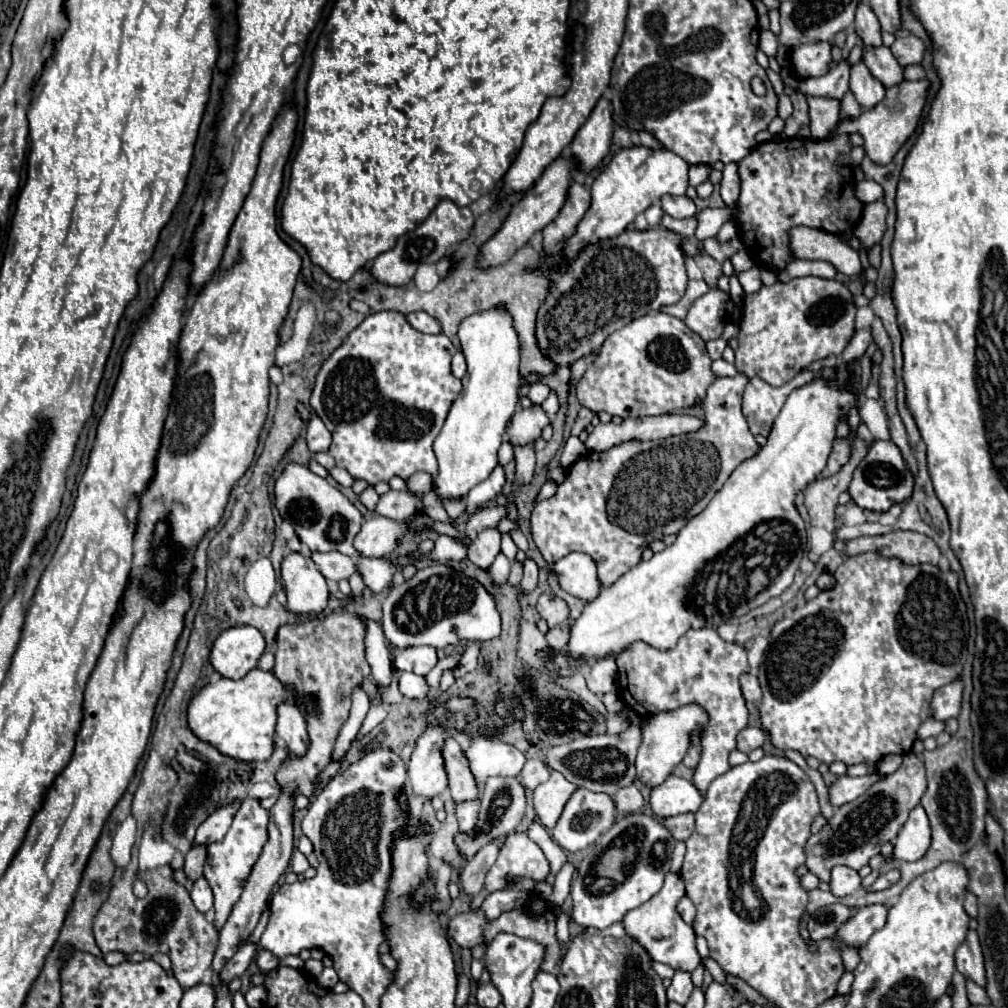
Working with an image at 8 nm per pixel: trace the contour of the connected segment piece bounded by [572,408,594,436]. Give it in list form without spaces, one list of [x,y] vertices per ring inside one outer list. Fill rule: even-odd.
[[[582,408],[580,410],[580,414],[578,414],[578,420],[576,420],[576,424],[572,426],[572,434],[574,436],[578,436],[588,424],[590,424],[590,420],[592,420],[592,416],[594,416],[594,412],[592,410],[586,410],[586,408]]]

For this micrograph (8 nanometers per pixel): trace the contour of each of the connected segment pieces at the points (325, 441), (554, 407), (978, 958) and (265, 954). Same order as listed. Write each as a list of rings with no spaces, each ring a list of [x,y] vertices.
[[[318,416],[310,418],[308,430],[306,430],[306,442],[308,442],[310,452],[328,452],[328,448],[330,448],[332,436]]]
[[[550,392],[550,396],[540,404],[540,408],[548,414],[550,420],[554,420],[556,412],[558,412],[558,398],[556,398],[556,392]]]
[[[968,930],[964,942],[956,950],[956,970],[966,978],[974,980],[978,986],[986,986],[982,948],[978,942],[978,934],[974,930]]]
[[[260,950],[258,952],[258,958],[256,958],[256,962],[258,962],[258,968],[260,968],[260,972],[270,972],[270,970],[274,970],[274,968],[278,968],[278,964],[280,964],[280,958],[278,956],[274,956],[274,954],[270,954],[268,950]]]

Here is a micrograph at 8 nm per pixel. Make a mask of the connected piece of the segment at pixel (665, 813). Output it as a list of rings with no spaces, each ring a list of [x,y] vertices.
[[[670,776],[662,786],[654,786],[650,790],[650,810],[656,818],[678,816],[686,812],[696,812],[702,804],[700,792],[694,788],[690,780]]]

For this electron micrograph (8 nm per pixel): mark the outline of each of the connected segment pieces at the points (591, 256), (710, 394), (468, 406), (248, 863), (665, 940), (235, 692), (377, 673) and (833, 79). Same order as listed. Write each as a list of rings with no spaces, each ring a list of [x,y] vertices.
[[[652,228],[644,232],[624,230],[620,236],[612,240],[592,244],[584,248],[582,254],[570,266],[566,266],[560,272],[552,272],[550,280],[554,284],[546,302],[538,310],[536,336],[542,352],[550,356],[556,364],[576,362],[578,358],[598,350],[614,330],[626,326],[634,318],[640,318],[648,312],[660,310],[662,306],[678,302],[688,284],[680,236],[666,228]]]
[[[738,372],[736,376],[732,378],[716,378],[710,386],[708,386],[708,392],[706,392],[706,402],[702,404],[702,410],[704,410],[704,426],[696,432],[690,432],[690,434],[682,434],[682,436],[674,436],[674,438],[664,438],[664,440],[650,440],[650,442],[638,442],[638,440],[632,440],[632,442],[624,442],[620,446],[614,446],[606,452],[588,452],[584,454],[580,460],[576,460],[570,468],[568,468],[568,476],[566,480],[558,486],[556,494],[548,500],[542,500],[542,502],[536,502],[534,506],[534,512],[532,512],[532,536],[534,536],[534,542],[536,546],[540,548],[540,552],[544,554],[544,560],[546,562],[556,562],[558,558],[564,558],[566,554],[570,552],[584,552],[584,554],[590,554],[594,560],[596,560],[596,566],[598,566],[598,576],[600,576],[600,582],[602,586],[610,586],[614,584],[622,574],[626,574],[630,568],[634,568],[638,562],[640,562],[640,556],[642,556],[642,550],[654,542],[654,540],[662,540],[666,534],[678,534],[680,528],[690,520],[694,518],[694,514],[700,514],[706,504],[714,498],[714,494],[724,486],[724,482],[728,480],[728,476],[736,470],[736,466],[748,458],[752,458],[756,452],[758,452],[758,444],[754,440],[754,436],[750,434],[750,428],[746,424],[746,418],[742,414],[742,392],[748,384],[748,378],[746,374]]]
[[[492,308],[464,318],[458,328],[458,338],[468,370],[462,378],[462,390],[434,440],[438,474],[432,478],[432,490],[442,502],[464,498],[470,488],[492,474],[498,464],[496,452],[502,444],[508,420],[516,410],[520,390],[518,334],[506,310]]]
[[[244,800],[240,804],[240,808],[234,816],[234,822],[232,822],[228,834],[224,836],[224,840],[208,846],[204,878],[208,880],[208,884],[212,886],[212,892],[214,892],[214,910],[216,910],[214,924],[216,924],[216,928],[222,928],[226,924],[232,906],[238,902],[238,898],[242,894],[242,888],[250,876],[250,870],[252,870],[254,862],[258,860],[262,846],[268,840],[266,826],[268,826],[268,810],[264,810],[258,800]]]
[[[666,874],[662,890],[658,894],[654,894],[654,898],[650,898],[642,906],[630,910],[626,914],[626,918],[622,920],[622,924],[624,924],[626,934],[630,934],[630,938],[640,942],[646,948],[646,952],[650,954],[652,960],[668,964],[674,970],[692,972],[702,962],[702,958],[696,952],[692,926],[686,924],[680,918],[680,914],[676,912],[676,904],[678,904],[678,900],[682,896],[684,896],[684,882],[682,882],[682,878],[678,874]]]
[[[254,668],[240,680],[220,678],[212,684],[206,684],[188,706],[188,726],[196,738],[210,742],[210,746],[234,760],[268,760],[274,750],[276,706],[282,702],[298,704],[272,672]]]
[[[360,616],[360,618],[362,618],[362,624],[366,626],[364,646],[366,646],[366,660],[372,668],[372,680],[378,688],[386,688],[390,686],[390,680],[392,680],[392,660],[390,660],[388,642],[382,632],[382,622],[366,616]]]
[[[844,60],[844,62],[836,64],[836,68],[830,70],[826,76],[802,80],[798,84],[798,92],[802,92],[804,96],[842,100],[842,96],[848,92],[848,78],[850,78],[850,66]]]

